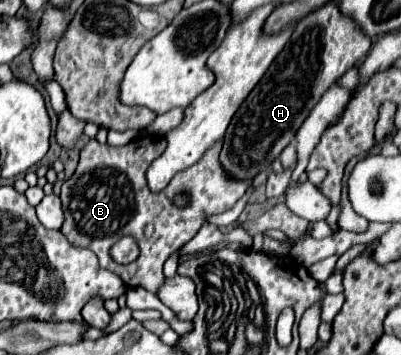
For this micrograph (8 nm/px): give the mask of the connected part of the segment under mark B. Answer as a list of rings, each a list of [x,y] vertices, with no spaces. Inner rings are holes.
[[[140,135],[124,147],[100,145],[96,139],[90,139],[80,151],[80,163],[74,175],[62,183],[60,193],[64,209],[64,225],[60,231],[64,237],[72,245],[92,249],[100,259],[100,267],[118,273],[126,285],[140,285],[154,295],[166,281],[162,273],[166,259],[188,243],[208,217],[228,211],[248,187],[246,181],[226,181],[226,173],[222,173],[222,167],[218,165],[218,153],[222,147],[218,141],[198,165],[178,173],[162,193],[152,193],[146,185],[144,173],[164,147],[166,139],[162,135]],[[176,195],[188,195],[188,203],[178,207],[174,203]],[[126,235],[136,239],[140,255],[136,261],[122,265],[110,257],[110,245]]]

